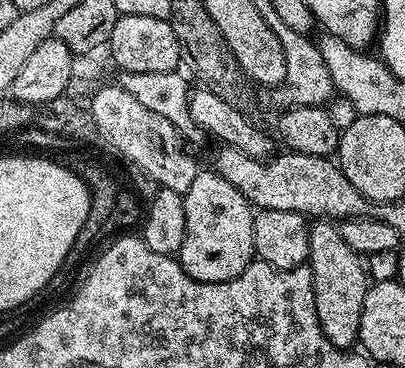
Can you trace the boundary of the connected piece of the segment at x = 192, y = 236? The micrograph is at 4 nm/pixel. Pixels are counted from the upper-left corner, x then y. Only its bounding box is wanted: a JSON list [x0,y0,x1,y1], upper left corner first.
[176,171,255,283]

